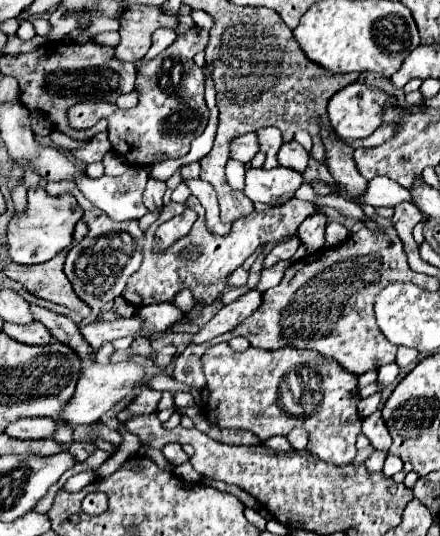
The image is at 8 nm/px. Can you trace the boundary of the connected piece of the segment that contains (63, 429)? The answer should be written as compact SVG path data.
M60 423L52 437L64 446L64 451L67 451L73 440L73 428L65 423Z

